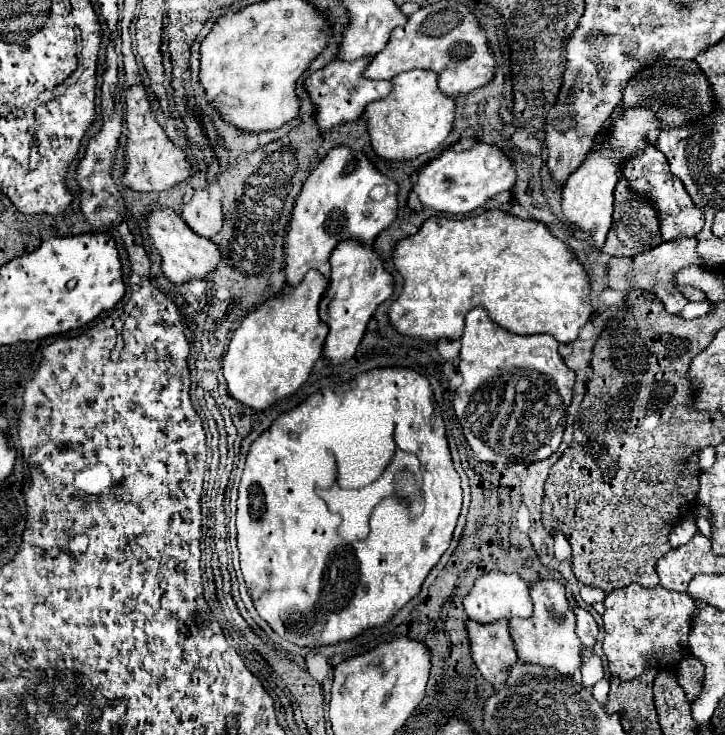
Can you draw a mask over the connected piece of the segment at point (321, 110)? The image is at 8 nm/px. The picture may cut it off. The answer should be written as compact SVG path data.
M365 56L365 60L333 60L305 80L307 92L317 108L317 122L321 130L329 130L333 126L357 120L365 112L365 106L369 102L385 98L391 92L391 82L367 80L363 76L365 68L369 66L369 60L373 60L373 56Z

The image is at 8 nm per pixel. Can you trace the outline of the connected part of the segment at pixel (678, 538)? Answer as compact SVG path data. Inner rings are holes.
M681 520L673 526L671 534L669 534L669 542L673 548L682 546L691 540L691 538L698 532L698 527L695 520ZM687 522L687 524L685 524Z

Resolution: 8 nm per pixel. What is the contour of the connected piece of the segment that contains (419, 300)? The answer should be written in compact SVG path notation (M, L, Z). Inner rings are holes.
M487 210L465 220L431 216L417 234L397 242L393 262L405 278L401 296L391 304L389 318L397 332L405 336L439 340L457 340L463 334L465 314L477 306L487 308L489 316L515 334L553 334L559 342L569 344L579 338L579 330L595 316L591 304L591 276L575 258L571 248L555 238L539 220L523 220L503 210Z

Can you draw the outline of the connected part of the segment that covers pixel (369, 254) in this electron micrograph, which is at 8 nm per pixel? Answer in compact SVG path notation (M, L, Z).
M343 240L341 244L337 244L329 262L331 262L331 284L321 300L319 316L321 320L325 320L325 324L329 324L323 356L337 366L347 358L353 358L375 308L393 294L395 278L385 270L383 258L373 246L357 244L355 240Z

